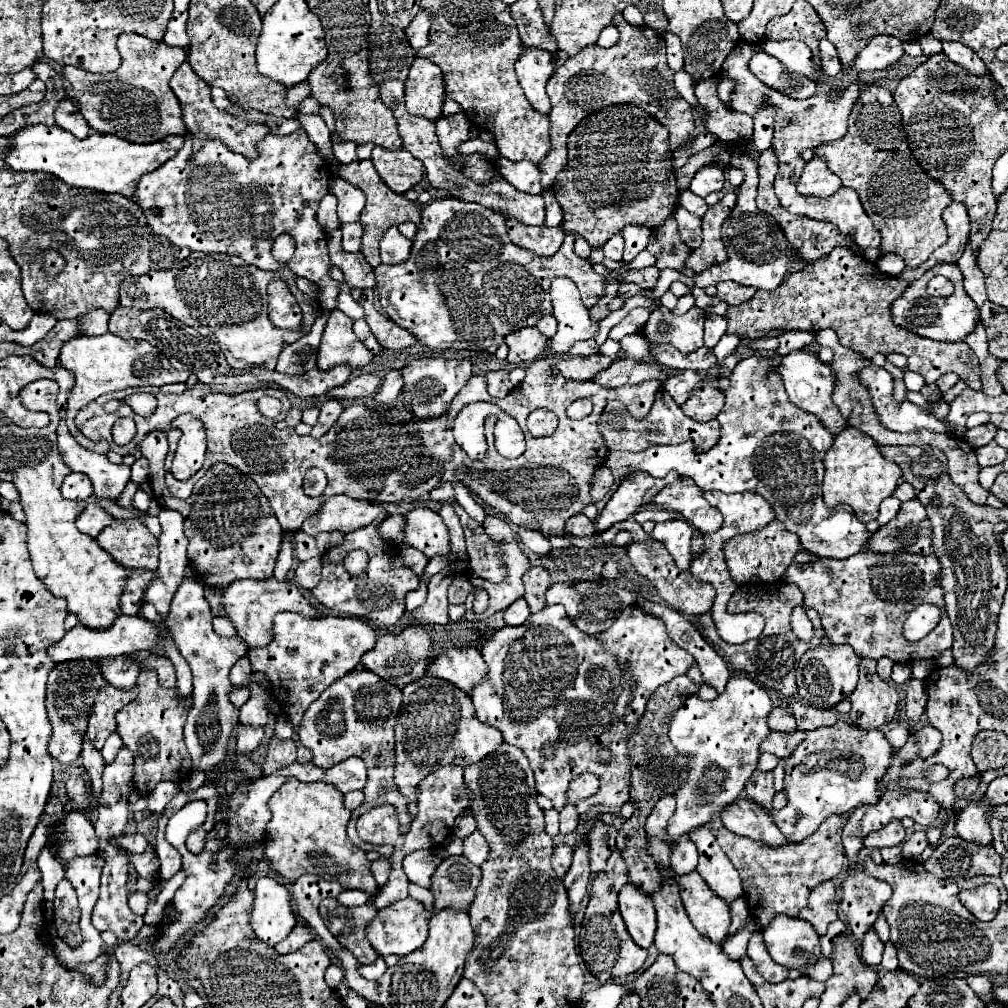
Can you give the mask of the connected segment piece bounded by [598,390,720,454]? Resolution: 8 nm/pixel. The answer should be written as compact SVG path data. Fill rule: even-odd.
M658 390L658 396L656 396L648 416L642 420L636 420L620 400L608 402L600 420L598 420L598 430L606 442L608 452L612 452L612 450L642 452L654 444L684 444L690 440L690 442L694 442L694 452L702 454L702 452L708 452L718 442L718 436L720 436L720 428L718 428L716 420L702 424L702 422L688 418L680 410L680 406L672 400L672 396L662 390Z

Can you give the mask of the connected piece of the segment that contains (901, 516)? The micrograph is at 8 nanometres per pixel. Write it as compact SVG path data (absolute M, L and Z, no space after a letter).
M916 498L902 502L898 514L870 536L864 550L876 554L930 554L932 526L924 506Z

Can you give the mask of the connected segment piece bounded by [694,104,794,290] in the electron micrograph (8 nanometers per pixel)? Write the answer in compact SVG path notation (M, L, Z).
M772 104L762 106L754 114L754 136L750 140L750 150L748 152L732 152L730 166L740 168L744 172L744 182L738 188L738 192L740 192L738 202L736 202L734 210L730 212L730 216L726 218L726 222L722 226L722 240L726 244L728 262L726 264L716 264L714 268L708 268L708 270L696 274L694 284L698 288L706 288L706 286L722 282L722 280L732 280L732 282L742 284L742 286L752 286L752 288L762 288L762 290L776 290L782 284L788 268L794 262L794 250L792 250L790 242L786 240L782 228L778 226L778 222L770 214L760 212L756 202L754 202L756 186L758 186L758 156L766 148L772 148L776 114L778 114L776 106L772 106Z

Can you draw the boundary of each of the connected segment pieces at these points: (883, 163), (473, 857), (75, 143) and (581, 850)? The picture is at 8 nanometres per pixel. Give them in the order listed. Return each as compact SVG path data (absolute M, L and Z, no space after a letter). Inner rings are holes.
M870 86L862 90L862 96L856 100L850 120L848 120L848 132L844 138L836 142L822 142L814 148L816 156L822 156L828 162L830 172L834 172L846 188L854 188L862 200L862 206L866 214L872 218L874 226L882 234L882 254L886 252L898 252L906 260L908 266L916 268L920 266L938 246L942 246L948 238L946 222L942 220L944 208L952 202L946 188L930 178L930 174L922 172L922 164L914 158L914 152L910 152L906 132L902 130L902 120L898 106L892 98L892 94L886 88Z
M476 830L470 836L466 836L462 842L464 842L462 856L468 858L474 866L480 866L486 860L486 856L488 856L488 844L486 844L484 836Z
M30 124L8 136L10 146L4 150L4 162L16 172L48 172L74 188L98 192L118 192L126 198L134 196L138 178L170 160L182 148L182 136L166 136L150 144L132 144L114 134L92 134L84 140L70 136L58 126Z
M580 844L574 850L574 858L572 858L572 866L564 876L564 886L568 892L568 900L570 900L570 914L574 916L578 912L578 906L586 894L586 886L590 880L590 866L588 866L588 852L586 852L586 844Z

